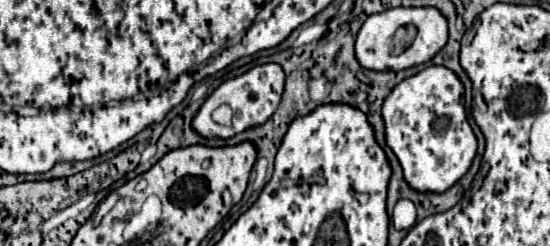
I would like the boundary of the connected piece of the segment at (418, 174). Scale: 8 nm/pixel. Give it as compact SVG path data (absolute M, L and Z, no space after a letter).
M428 66L416 76L402 80L382 104L386 144L396 154L404 180L416 192L442 194L454 186L476 156L476 136L468 124L462 104L464 86L444 66Z

